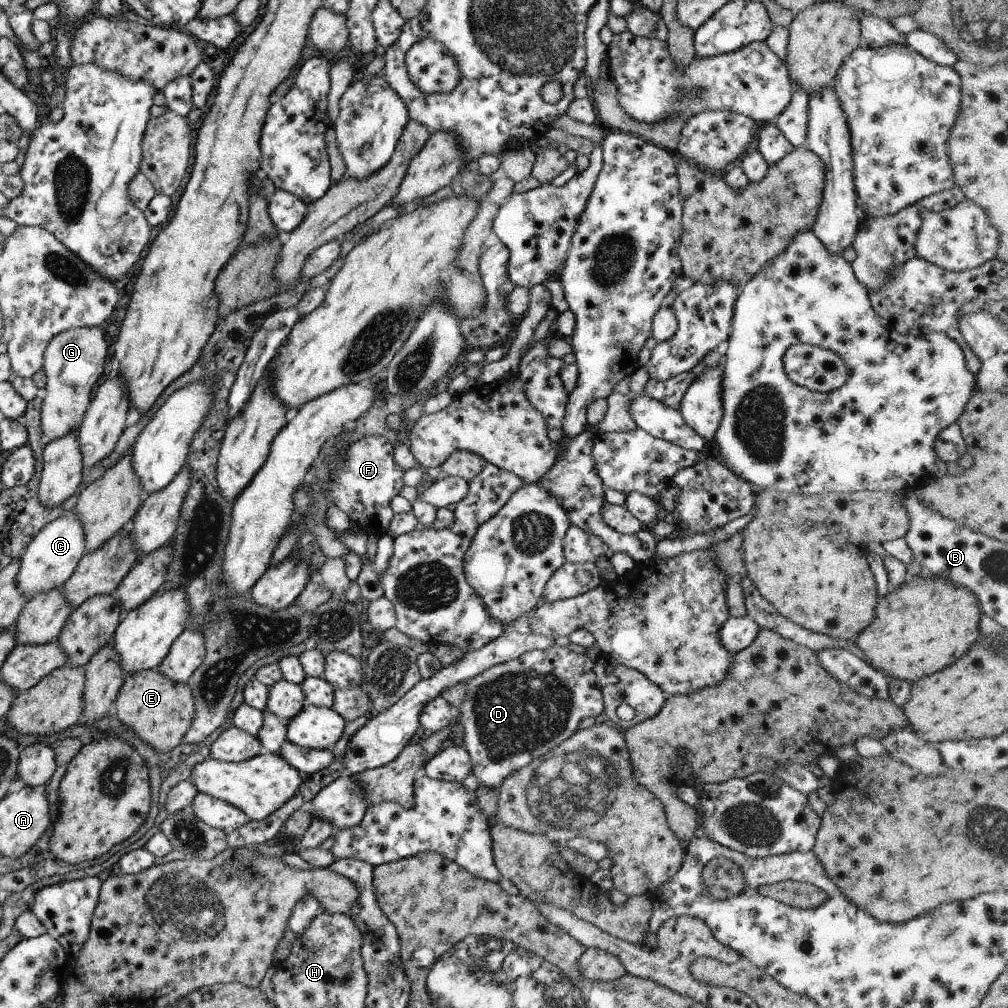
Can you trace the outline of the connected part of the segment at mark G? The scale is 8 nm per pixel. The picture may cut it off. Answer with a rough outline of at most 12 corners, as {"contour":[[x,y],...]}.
{"contour":[[99,326],[45,345],[40,440],[80,425],[105,362]]}

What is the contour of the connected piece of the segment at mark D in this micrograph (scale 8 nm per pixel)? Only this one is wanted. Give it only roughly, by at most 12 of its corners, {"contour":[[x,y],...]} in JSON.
{"contour":[[553,644],[469,679],[455,717],[478,784],[603,712],[593,663]]}

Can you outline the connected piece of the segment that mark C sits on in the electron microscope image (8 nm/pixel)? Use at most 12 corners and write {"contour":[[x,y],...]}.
{"contour":[[73,509],[47,522],[19,557],[27,601],[61,588],[85,553]]}

